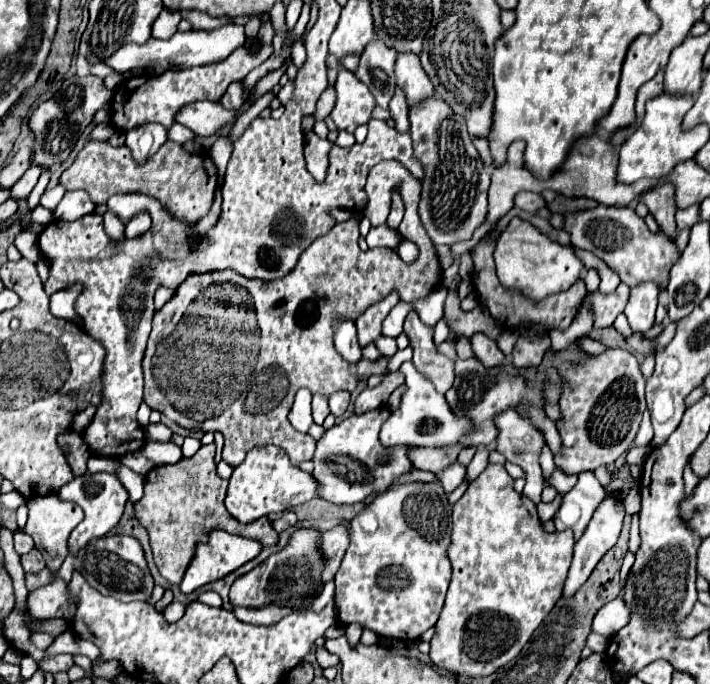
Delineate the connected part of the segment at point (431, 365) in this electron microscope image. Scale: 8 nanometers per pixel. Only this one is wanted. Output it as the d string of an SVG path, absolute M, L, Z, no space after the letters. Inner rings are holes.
M415 309L405 317L405 333L413 347L413 365L435 385L437 393L445 395L453 385L451 359L435 351L433 329L419 319Z

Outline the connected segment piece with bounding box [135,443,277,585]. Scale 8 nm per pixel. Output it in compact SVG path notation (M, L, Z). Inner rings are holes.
M203 445L193 457L183 457L173 465L157 465L145 475L145 495L135 503L135 517L147 529L151 549L159 573L171 583L179 585L195 549L201 541L207 541L209 533L223 529L231 535L243 535L259 541L261 545L277 543L277 531L271 527L269 517L259 517L251 523L239 523L225 509L223 499L227 481L217 475L215 469L215 445Z

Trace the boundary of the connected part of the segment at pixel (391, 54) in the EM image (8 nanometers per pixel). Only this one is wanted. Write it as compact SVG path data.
M373 41L373 45L367 45L367 49L361 53L361 63L355 71L359 81L363 81L371 89L377 105L381 105L383 109L389 107L389 101L393 99L397 89L395 59L395 49L381 45L381 41Z

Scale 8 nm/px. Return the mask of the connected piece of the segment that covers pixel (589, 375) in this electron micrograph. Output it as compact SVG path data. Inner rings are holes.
M607 349L601 355L593 355L585 363L561 363L559 367L563 369L563 377L571 381L571 389L567 389L559 401L563 423L557 427L563 439L563 451L555 455L555 465L571 475L615 463L615 459L631 447L645 411L645 377L639 371L639 361L625 349Z

